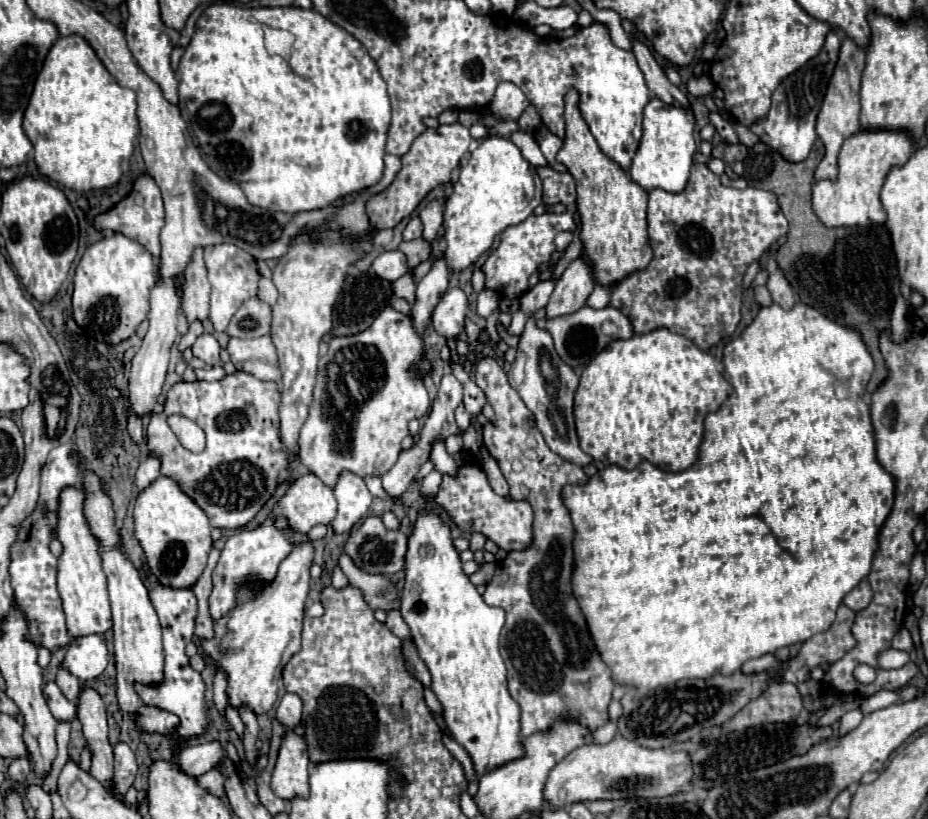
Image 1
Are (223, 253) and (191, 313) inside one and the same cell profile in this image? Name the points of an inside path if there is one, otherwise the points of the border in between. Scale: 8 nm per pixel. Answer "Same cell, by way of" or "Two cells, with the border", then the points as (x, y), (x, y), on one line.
Two cells, with the border (203, 247), (203, 257), (207, 268), (207, 277), (211, 286), (209, 319)

